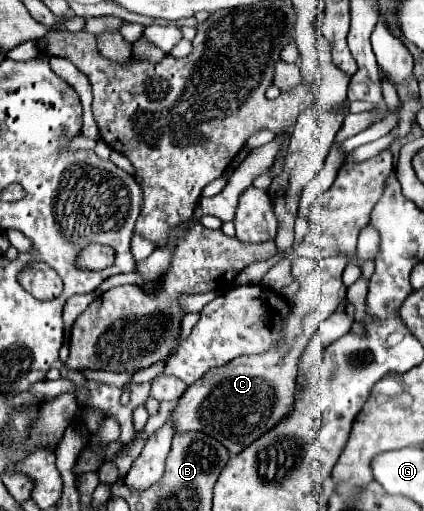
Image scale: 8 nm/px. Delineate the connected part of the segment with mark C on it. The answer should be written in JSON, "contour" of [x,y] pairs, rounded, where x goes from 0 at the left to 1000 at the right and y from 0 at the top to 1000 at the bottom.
{"contour":[[[797,495],[774,507],[764,507],[764,538],[722,546],[708,554],[703,573],[684,585],[689,616],[679,620],[670,636],[670,667],[656,683],[632,687],[632,695],[575,695],[566,703],[552,703],[547,710],[533,710],[524,718],[505,718],[467,742],[443,765],[429,773],[429,781],[415,789],[415,796],[401,804],[401,824],[410,832],[410,847],[439,847],[439,843],[472,843],[509,863],[519,863],[547,890],[561,890],[575,883],[590,867],[599,867],[608,855],[632,847],[651,828],[679,816],[679,804],[689,804],[693,793],[693,765],[698,765],[698,714],[703,699],[745,652],[745,640],[774,624],[792,609],[792,601],[811,585],[811,554],[807,554],[807,530],[821,519],[821,499]]]}

